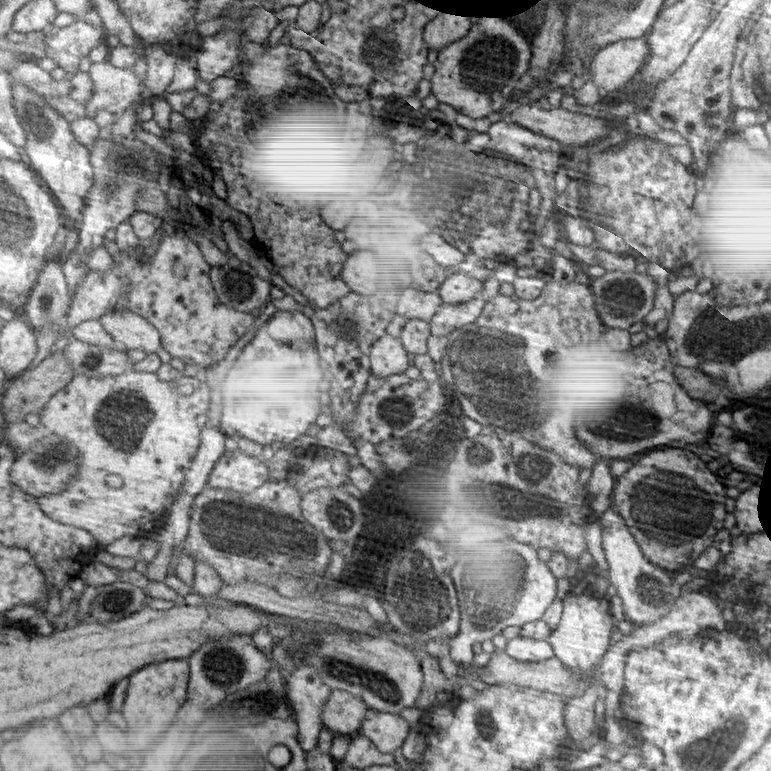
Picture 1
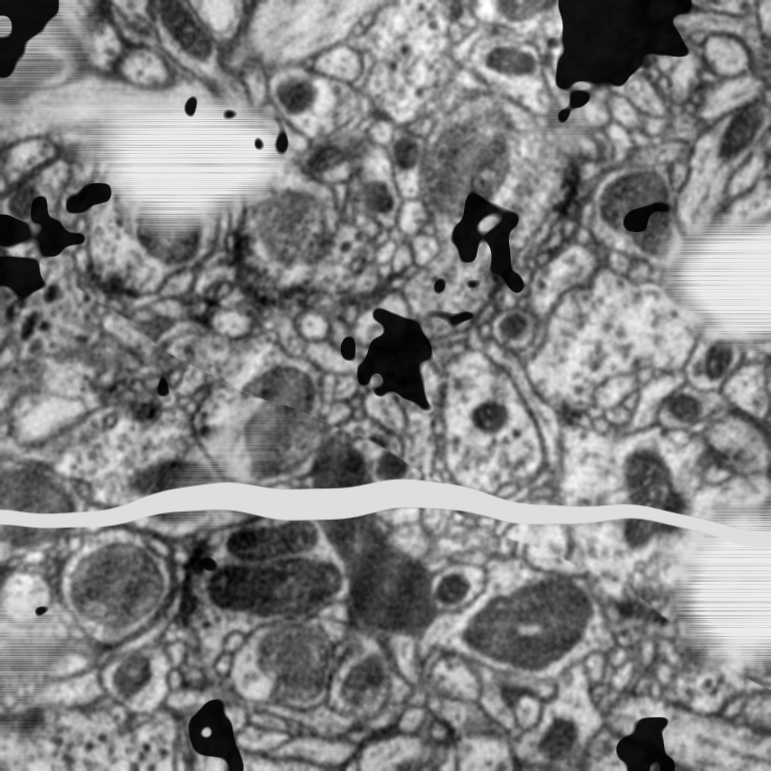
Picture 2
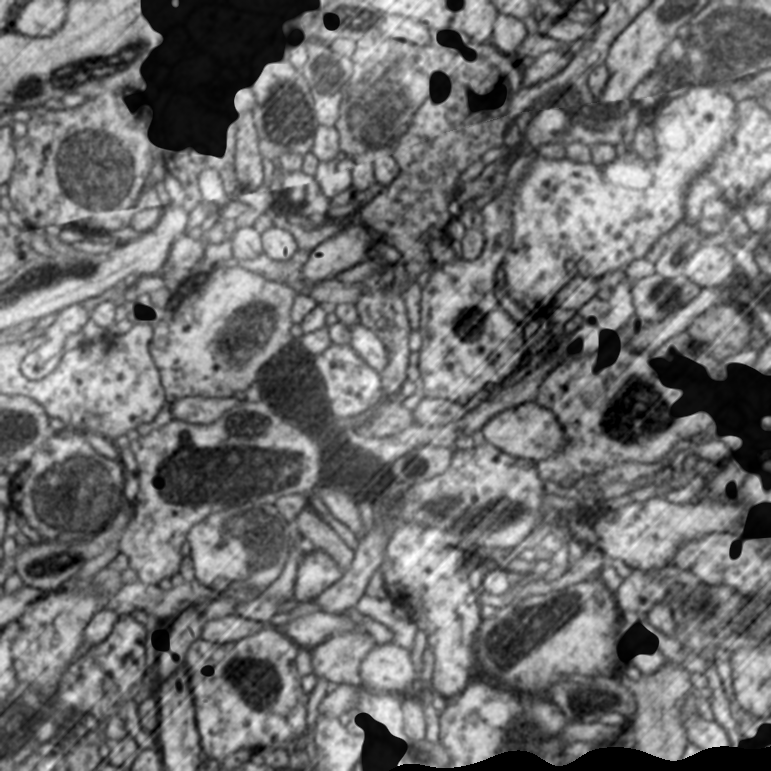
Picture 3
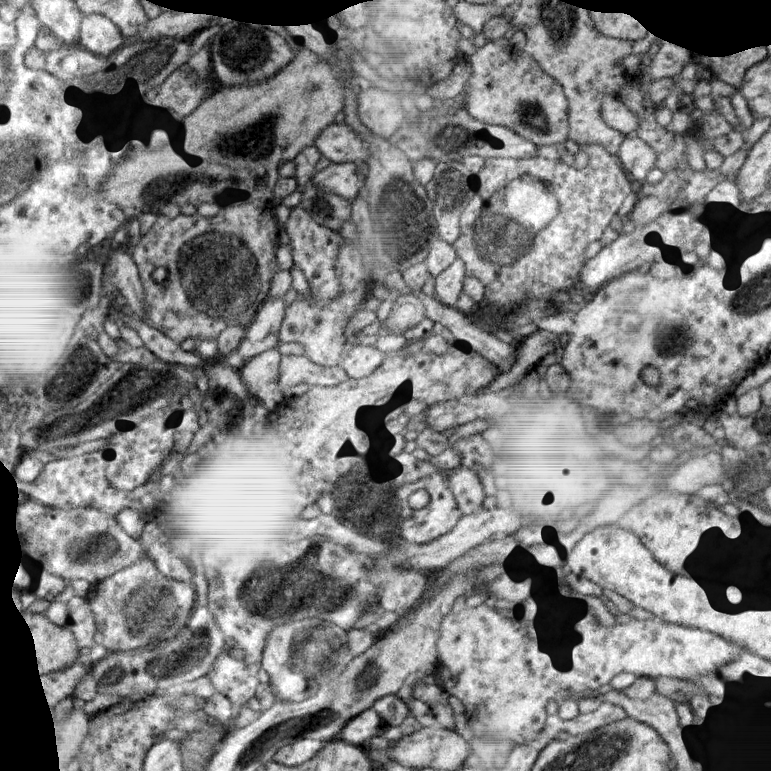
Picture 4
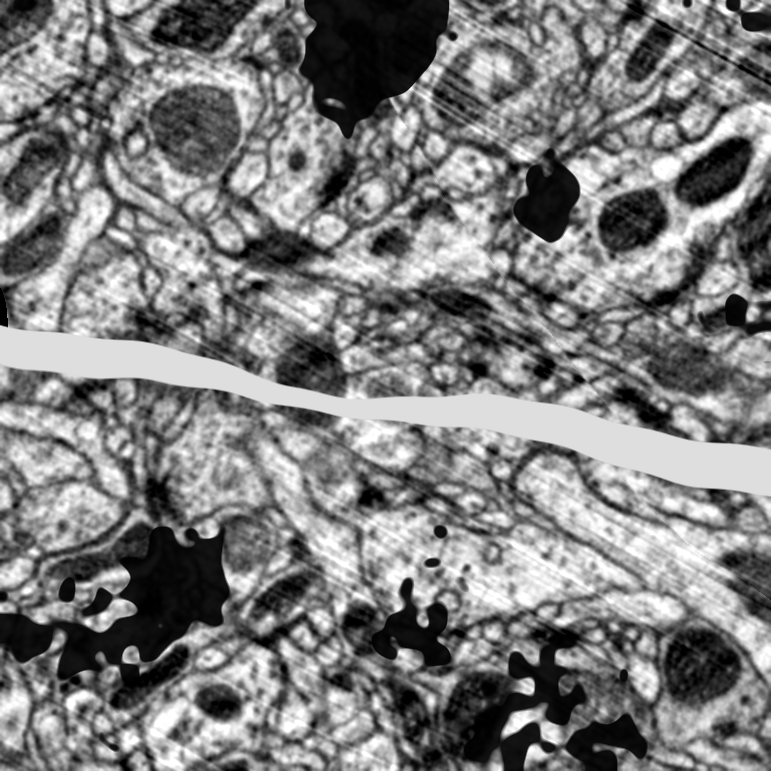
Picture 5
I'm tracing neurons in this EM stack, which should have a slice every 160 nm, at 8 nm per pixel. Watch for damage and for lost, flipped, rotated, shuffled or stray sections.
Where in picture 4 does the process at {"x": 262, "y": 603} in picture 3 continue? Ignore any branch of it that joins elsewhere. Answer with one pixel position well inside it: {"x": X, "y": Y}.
{"x": 369, "y": 725}

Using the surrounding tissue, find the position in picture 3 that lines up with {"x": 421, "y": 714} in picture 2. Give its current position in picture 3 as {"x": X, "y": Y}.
{"x": 389, "y": 589}

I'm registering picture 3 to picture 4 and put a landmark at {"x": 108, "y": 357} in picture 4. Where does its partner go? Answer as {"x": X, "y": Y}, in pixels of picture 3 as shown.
{"x": 24, "y": 242}

